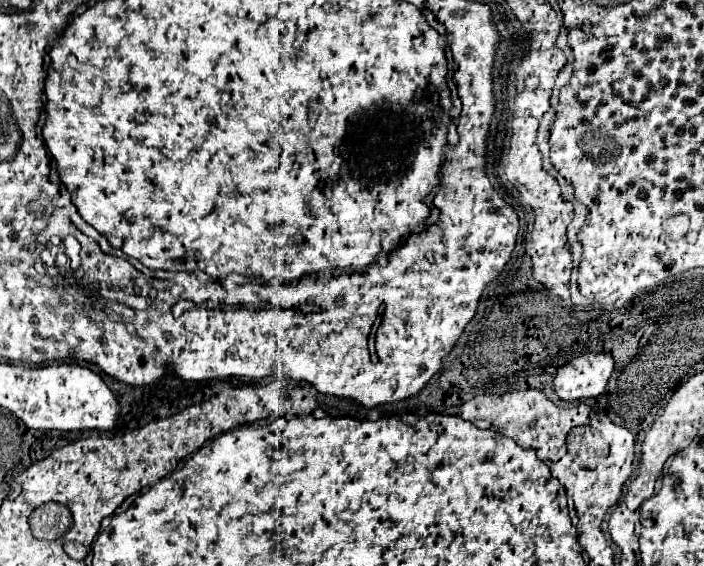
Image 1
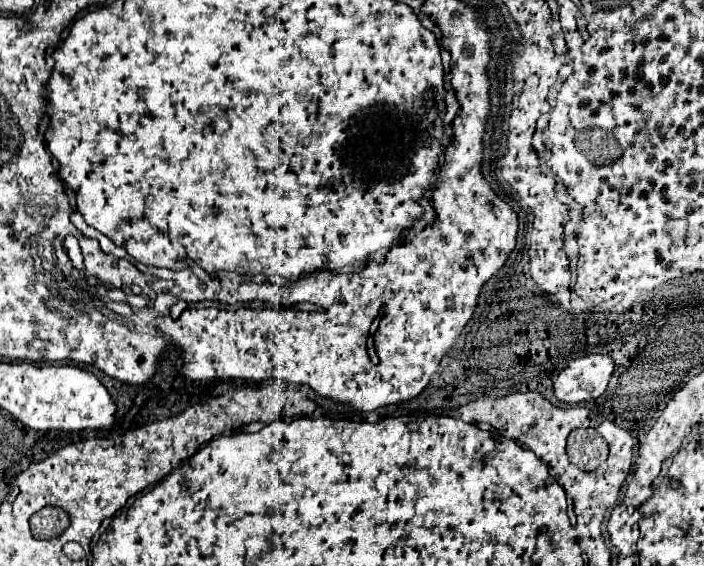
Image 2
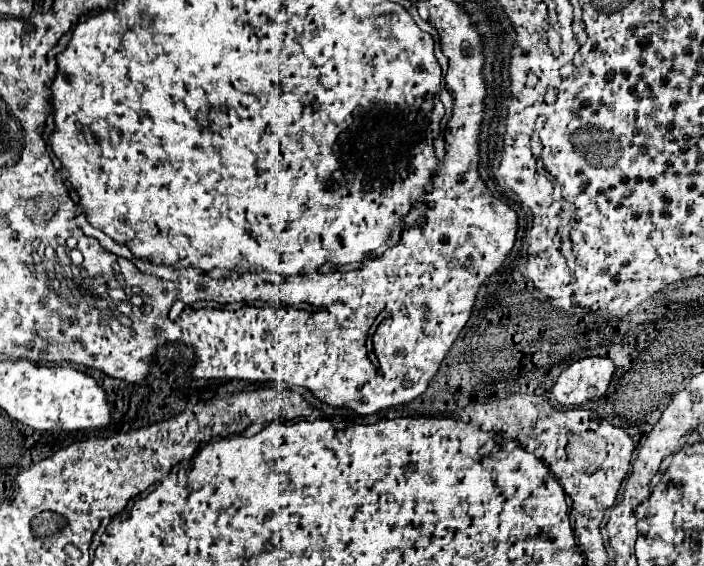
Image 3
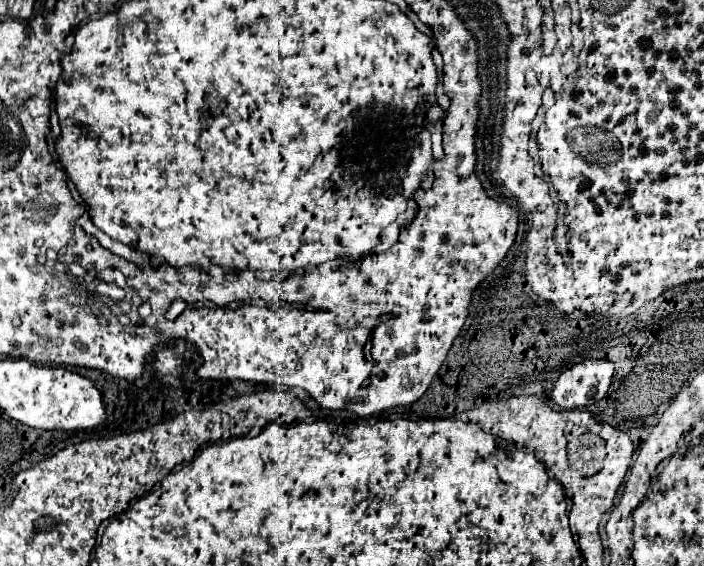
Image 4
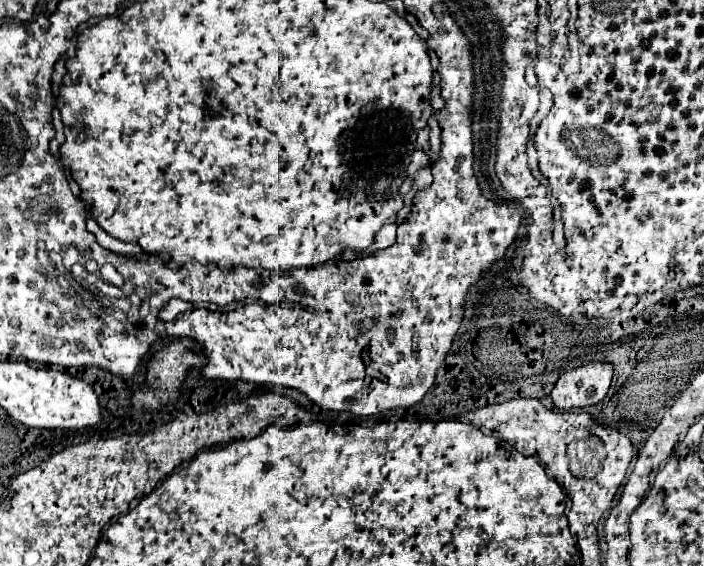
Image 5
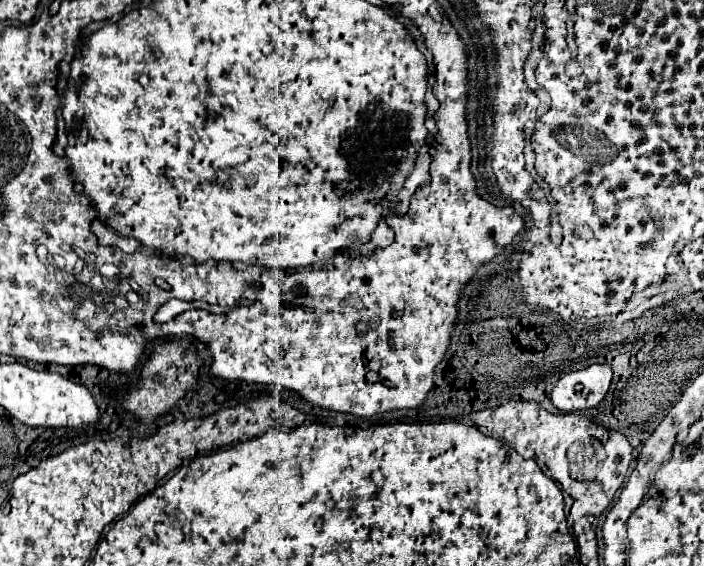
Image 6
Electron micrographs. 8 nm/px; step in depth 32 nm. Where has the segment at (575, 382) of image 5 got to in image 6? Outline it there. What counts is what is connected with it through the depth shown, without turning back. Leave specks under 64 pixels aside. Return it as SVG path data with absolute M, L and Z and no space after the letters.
M592 364L588 368L560 376L550 398L560 412L576 412L602 402L610 388L612 368L608 364Z

